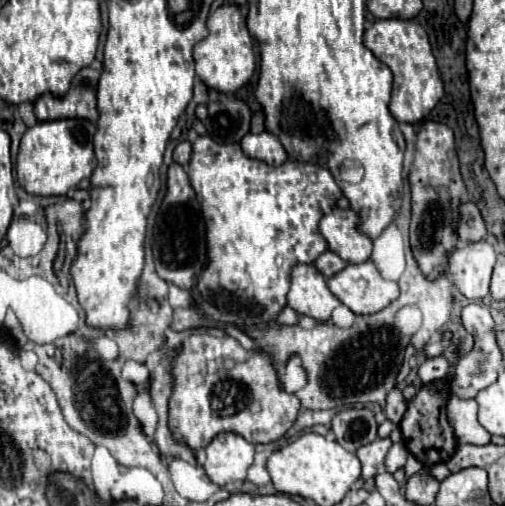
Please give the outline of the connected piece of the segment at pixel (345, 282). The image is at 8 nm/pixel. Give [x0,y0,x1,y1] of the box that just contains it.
[327,260,399,314]

